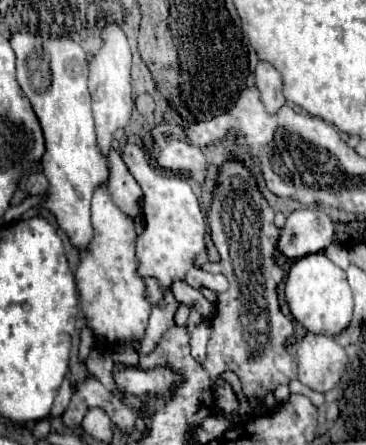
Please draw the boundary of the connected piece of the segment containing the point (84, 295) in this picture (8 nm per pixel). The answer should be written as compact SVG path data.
M107 185L99 187L91 203L93 221L93 243L79 257L79 269L75 273L79 299L89 327L97 335L97 347L107 347L109 343L127 343L143 339L151 305L147 303L143 291L143 279L135 273L135 231L133 219L121 213L109 193Z

